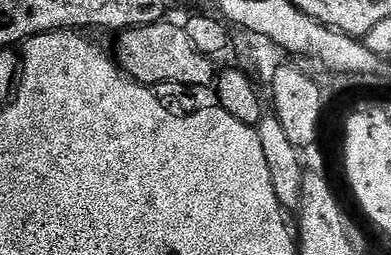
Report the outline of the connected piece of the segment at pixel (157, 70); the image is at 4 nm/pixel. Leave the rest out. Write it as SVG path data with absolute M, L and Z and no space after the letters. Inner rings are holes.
M171 22L153 24L143 28L127 28L117 37L118 52L116 59L139 84L153 86L160 82L180 82L189 84L195 90L201 90L205 84L213 85L216 80L215 61L211 57L200 54L196 46L192 46L192 38L188 38L185 27L178 28Z

